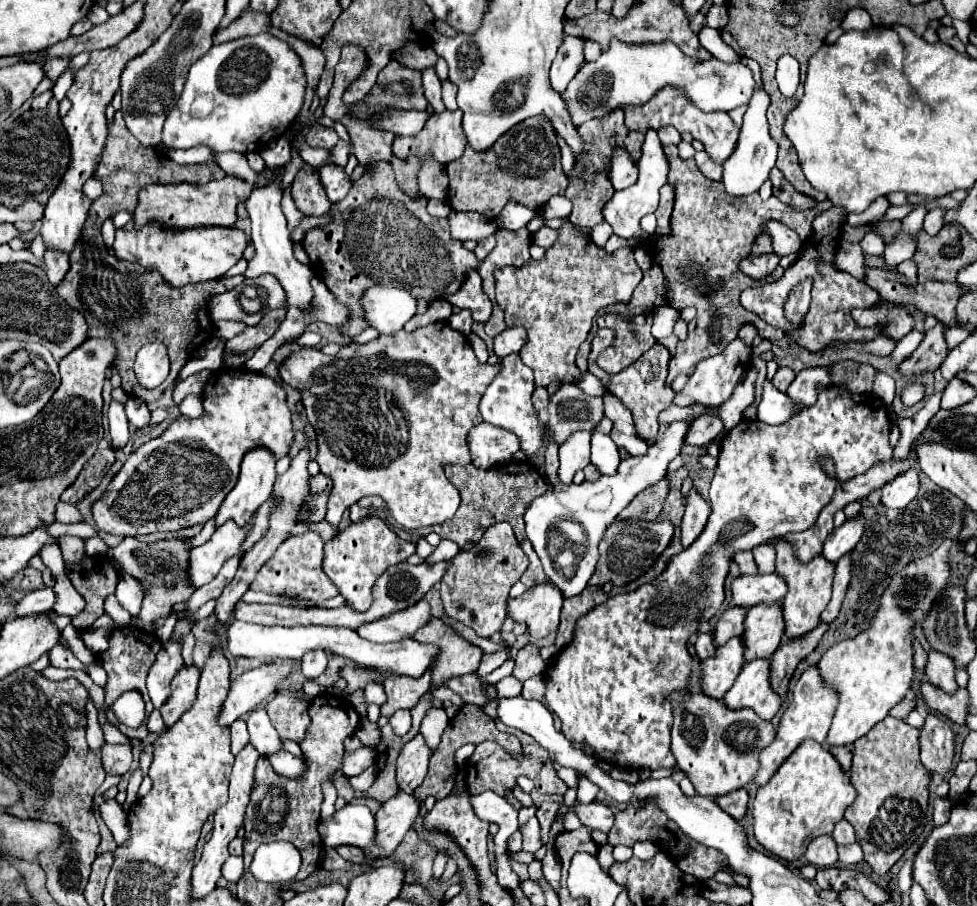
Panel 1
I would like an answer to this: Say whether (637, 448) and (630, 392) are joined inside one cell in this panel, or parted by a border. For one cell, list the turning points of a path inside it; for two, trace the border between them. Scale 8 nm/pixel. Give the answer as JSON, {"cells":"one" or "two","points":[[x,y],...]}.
{"cells":"two","points":[[606,392],[612,393],[616,398],[619,398],[620,402],[632,413],[636,434],[647,442]]}

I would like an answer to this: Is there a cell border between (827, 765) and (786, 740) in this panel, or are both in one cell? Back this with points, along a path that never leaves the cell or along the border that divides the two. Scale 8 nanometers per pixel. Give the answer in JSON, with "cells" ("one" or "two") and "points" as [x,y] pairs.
{"cells":"two","points":[[759,788],[769,782],[775,771],[783,764],[783,761],[805,739],[811,738],[825,745]]}

